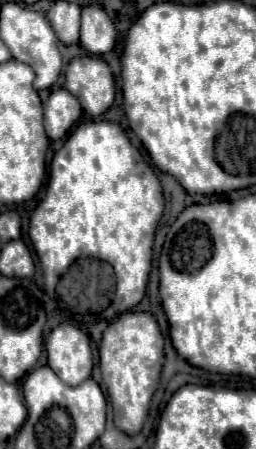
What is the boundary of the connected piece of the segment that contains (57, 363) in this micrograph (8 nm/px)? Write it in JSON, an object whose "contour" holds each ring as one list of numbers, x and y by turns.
{"contour":[[61,323,57,325,45,343,49,355,49,367,69,385,75,387,91,377,93,355,89,335,79,327]]}

